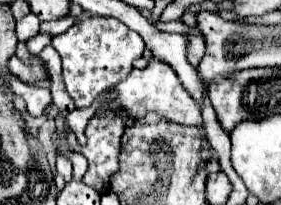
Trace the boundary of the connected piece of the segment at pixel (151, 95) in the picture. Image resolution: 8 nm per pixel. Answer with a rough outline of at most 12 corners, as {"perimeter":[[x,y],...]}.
{"perimeter":[[149,58],[115,88],[131,118],[155,112],[177,124],[201,120],[171,66]]}

